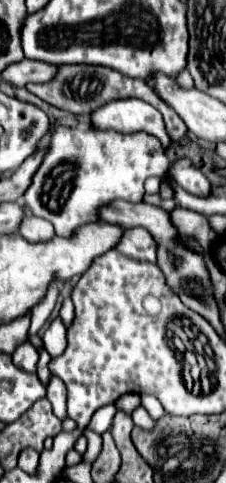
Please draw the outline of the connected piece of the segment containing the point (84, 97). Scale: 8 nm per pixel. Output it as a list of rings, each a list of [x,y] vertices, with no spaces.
[[[60,65],[60,71],[56,73],[56,79],[48,81],[48,83],[30,83],[26,87],[30,93],[34,93],[36,97],[40,97],[42,101],[70,111],[74,115],[88,115],[92,111],[96,111],[98,107],[106,105],[108,101],[114,99],[128,99],[128,97],[136,97],[136,99],[144,99],[146,103],[154,105],[166,123],[166,133],[170,135],[170,139],[174,143],[178,143],[184,135],[186,135],[186,127],[184,121],[180,119],[180,115],[176,115],[176,111],[172,111],[172,107],[168,107],[166,103],[160,103],[160,99],[156,99],[156,91],[152,91],[152,87],[148,87],[148,83],[144,79],[130,79],[126,75],[122,75],[120,71],[108,69],[108,67],[96,67],[96,65]]]

